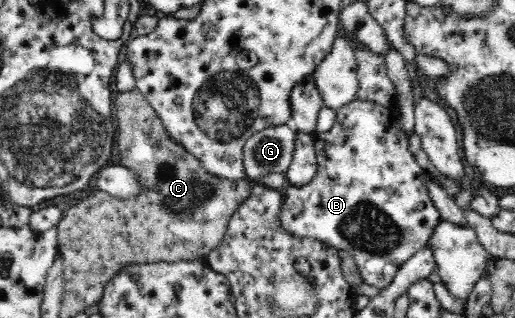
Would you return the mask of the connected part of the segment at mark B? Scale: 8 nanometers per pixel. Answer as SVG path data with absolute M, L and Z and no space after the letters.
M352 101L336 110L336 121L330 131L324 133L314 133L314 147L316 150L318 169L316 177L302 187L287 185L282 189L283 203L280 207L280 219L283 221L283 227L288 232L302 237L312 237L335 247L338 250L348 251L352 254L354 261L359 269L362 281L374 285L378 289L386 287L392 278L396 275L396 270L406 261L416 250L423 248L431 239L435 228L439 225L441 215L439 209L435 206L431 197L431 191L428 190L427 175L425 169L420 167L411 151L408 151L408 135L400 125L400 120L394 109L384 107L373 101Z

